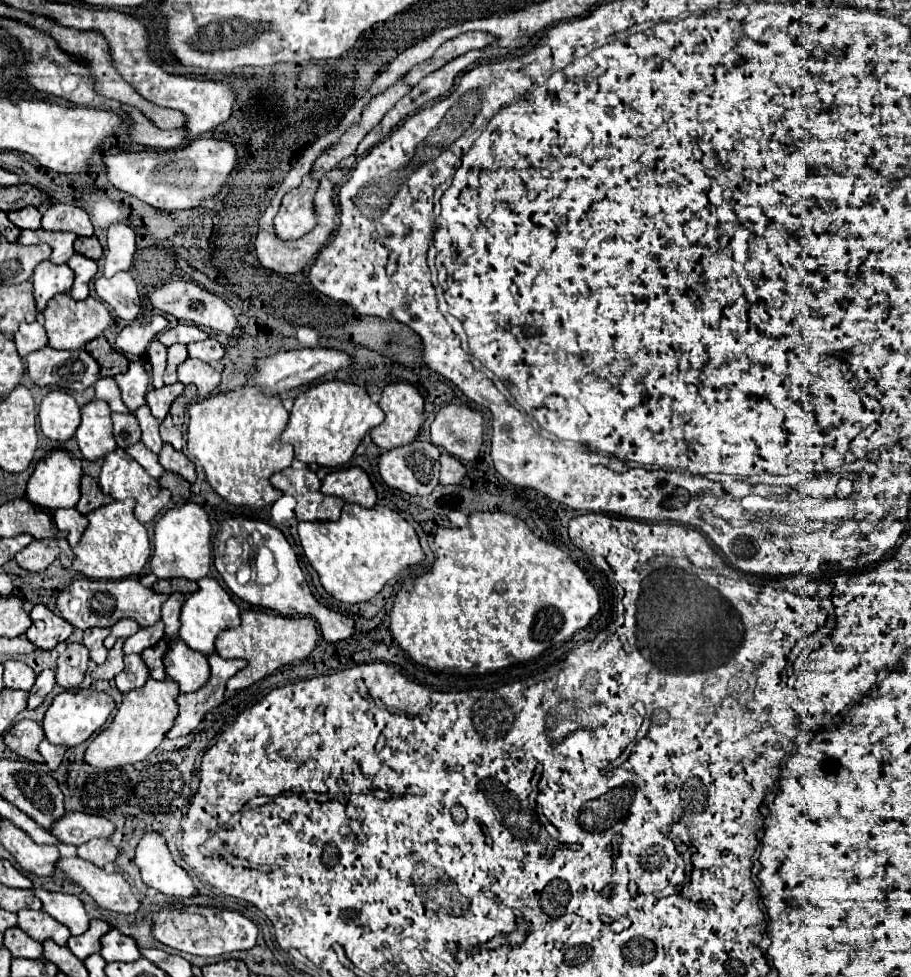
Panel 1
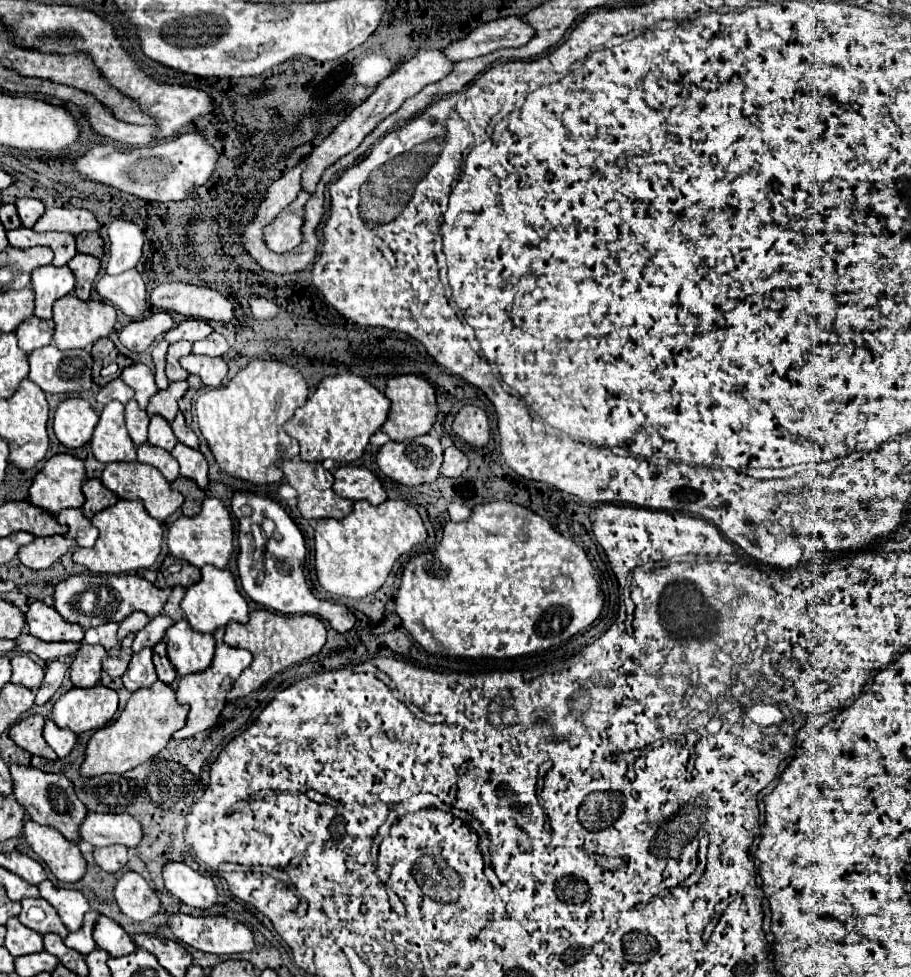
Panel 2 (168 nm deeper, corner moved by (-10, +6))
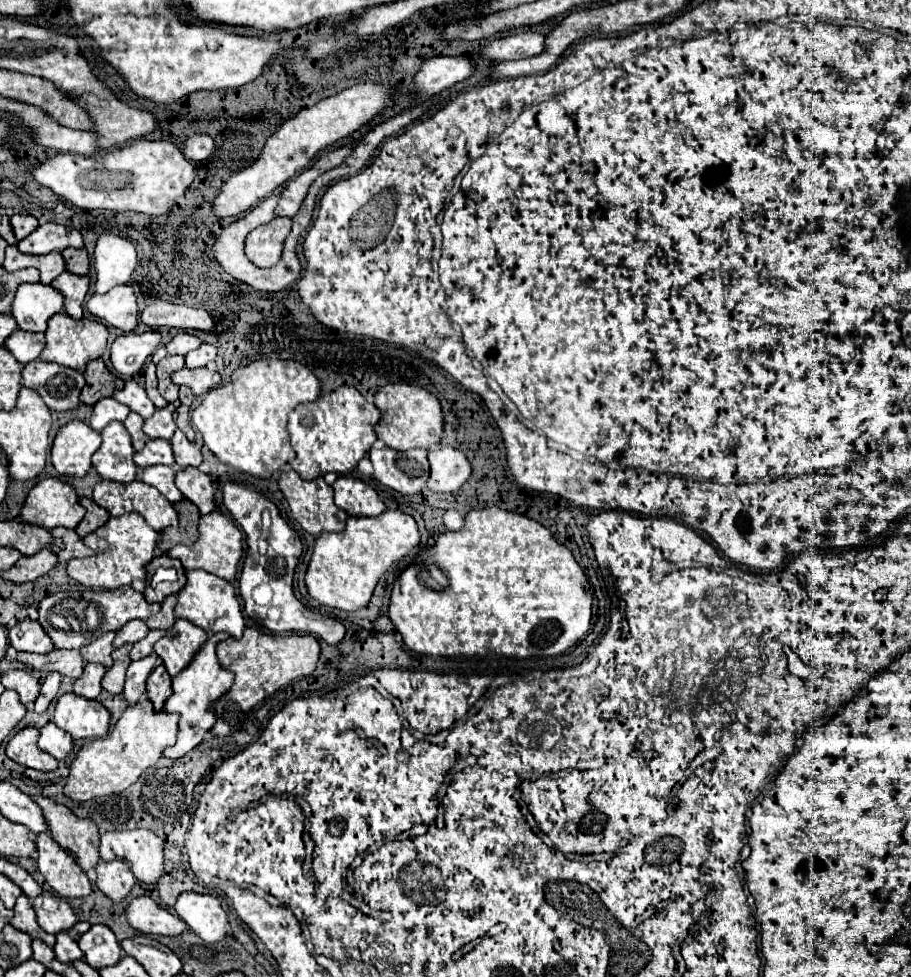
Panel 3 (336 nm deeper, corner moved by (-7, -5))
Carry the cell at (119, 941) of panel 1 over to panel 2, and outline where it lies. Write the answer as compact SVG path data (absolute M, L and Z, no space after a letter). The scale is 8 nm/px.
M101 916L95 924L95 932L93 938L97 942L97 946L105 952L109 952L109 956L117 958L117 956L125 956L137 950L137 944L133 944L133 938L115 922L109 920L105 916Z

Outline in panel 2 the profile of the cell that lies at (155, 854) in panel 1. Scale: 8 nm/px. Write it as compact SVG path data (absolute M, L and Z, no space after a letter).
M167 862L163 866L165 888L191 908L209 908L217 902L217 888L209 876L191 870L183 862Z

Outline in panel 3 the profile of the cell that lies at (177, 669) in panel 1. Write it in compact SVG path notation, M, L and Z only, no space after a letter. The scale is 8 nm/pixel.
M176 619L166 635L154 645L154 653L160 655L166 671L174 677L192 661L192 657L206 643L206 639L206 631L194 627L188 619Z

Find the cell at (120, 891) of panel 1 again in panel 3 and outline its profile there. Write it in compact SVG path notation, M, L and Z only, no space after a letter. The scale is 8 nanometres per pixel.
M150 897L134 899L130 903L126 915L128 915L130 927L134 927L146 935L178 937L188 929L180 917L168 913L158 903L154 903Z

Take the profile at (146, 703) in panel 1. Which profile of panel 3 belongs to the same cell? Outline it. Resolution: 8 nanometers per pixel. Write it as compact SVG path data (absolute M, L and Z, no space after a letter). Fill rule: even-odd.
M156 667L146 681L148 699L126 707L122 717L116 721L110 735L86 741L78 751L76 759L70 763L68 781L64 785L64 795L76 801L88 801L94 797L104 797L112 793L122 793L138 781L138 777L152 767L160 757L164 747L172 745L178 735L178 715L164 713L162 705L172 695L172 679L166 669ZM154 705L154 709L152 709ZM160 711L160 713L156 713Z

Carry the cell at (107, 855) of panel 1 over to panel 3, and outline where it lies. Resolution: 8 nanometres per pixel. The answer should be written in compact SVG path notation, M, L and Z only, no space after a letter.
M100 861L96 867L98 889L114 903L128 897L136 885L136 877L124 861Z

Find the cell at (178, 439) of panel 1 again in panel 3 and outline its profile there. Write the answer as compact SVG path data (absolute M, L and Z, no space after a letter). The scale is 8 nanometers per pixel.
M176 429L174 437L170 439L172 449L174 449L174 457L176 457L176 465L178 469L186 469L186 467L198 467L202 463L202 453L200 449L188 441L180 429Z

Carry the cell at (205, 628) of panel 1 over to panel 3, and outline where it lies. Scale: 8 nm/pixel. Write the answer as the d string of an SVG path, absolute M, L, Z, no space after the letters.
M194 569L194 571L186 571L186 585L178 591L178 603L176 603L176 617L188 619L194 625L202 627L208 633L216 633L216 631L224 631L236 639L242 637L242 611L240 605L236 601L236 591L234 587L212 575L206 573L202 569Z

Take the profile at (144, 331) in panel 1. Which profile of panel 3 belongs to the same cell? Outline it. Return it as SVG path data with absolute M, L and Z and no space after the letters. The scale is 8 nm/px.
M158 331L148 333L124 333L114 339L110 361L120 375L134 375L142 369L146 359L154 353L154 349L162 343L162 335Z

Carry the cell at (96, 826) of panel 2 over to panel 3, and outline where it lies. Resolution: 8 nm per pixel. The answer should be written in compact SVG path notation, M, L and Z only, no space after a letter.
M150 829L104 833L100 857L128 863L136 879L146 885L156 885L164 873L164 841Z

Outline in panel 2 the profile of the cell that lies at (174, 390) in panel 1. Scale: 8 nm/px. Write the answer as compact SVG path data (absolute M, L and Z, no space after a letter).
M171 382L169 388L165 390L159 390L157 394L151 396L151 402L147 406L147 414L153 416L153 414L161 414L163 418L167 418L169 422L177 416L179 408L177 408L177 402L179 398L187 392L187 382Z

